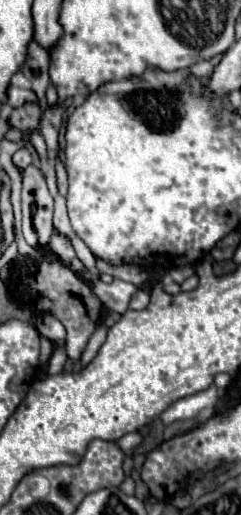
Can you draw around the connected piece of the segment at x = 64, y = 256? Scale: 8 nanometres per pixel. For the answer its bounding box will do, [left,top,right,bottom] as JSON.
[49,229,76,263]

